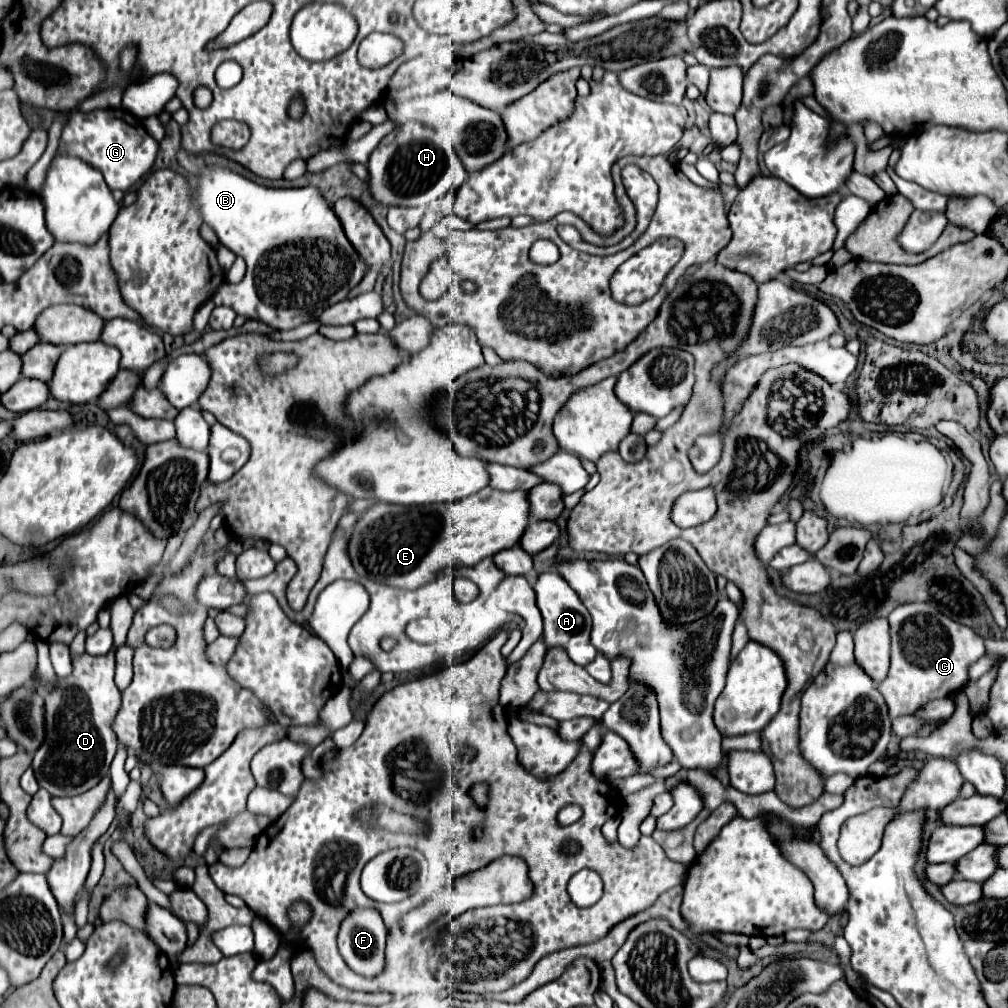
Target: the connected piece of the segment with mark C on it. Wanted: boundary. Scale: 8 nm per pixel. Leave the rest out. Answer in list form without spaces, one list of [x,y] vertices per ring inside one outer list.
[[[911,602],[911,604],[897,606],[889,614],[889,626],[891,626],[891,670],[889,676],[879,684],[879,692],[883,694],[889,706],[891,718],[913,714],[915,708],[921,708],[931,700],[953,696],[957,690],[961,690],[967,684],[969,664],[973,664],[985,654],[985,642],[979,634],[975,634],[971,628],[963,624],[953,622],[949,616],[943,616],[929,602]]]

